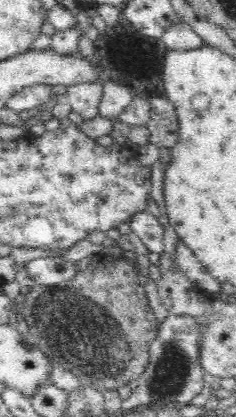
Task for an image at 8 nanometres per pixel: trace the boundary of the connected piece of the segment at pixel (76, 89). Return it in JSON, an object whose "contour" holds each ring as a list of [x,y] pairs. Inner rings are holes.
{"contour":[[[97,80],[69,85],[64,99],[71,103],[72,110],[87,121],[98,115],[98,104],[102,96],[103,83]]]}

